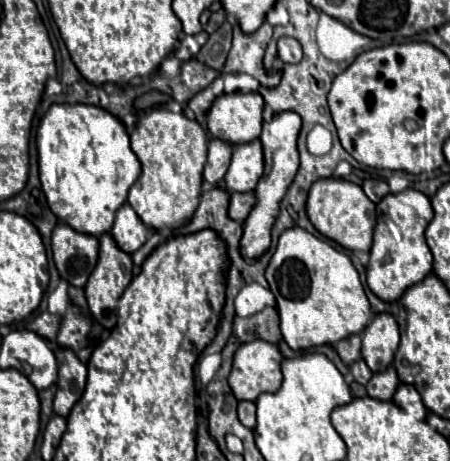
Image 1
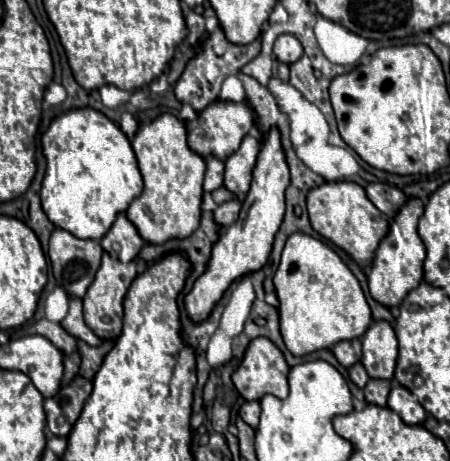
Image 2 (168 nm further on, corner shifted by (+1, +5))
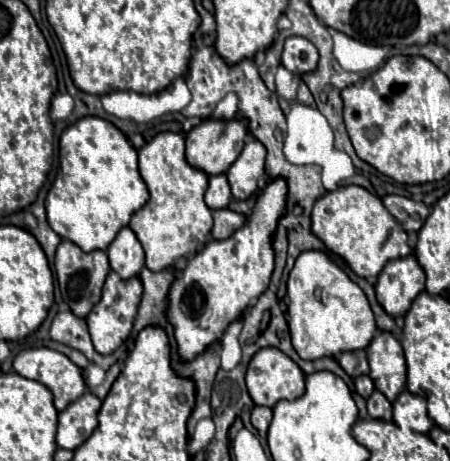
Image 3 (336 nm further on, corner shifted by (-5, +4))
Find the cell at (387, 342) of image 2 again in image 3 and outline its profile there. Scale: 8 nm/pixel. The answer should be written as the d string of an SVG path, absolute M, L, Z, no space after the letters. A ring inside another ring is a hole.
M378 331L366 347L366 353L370 363L370 379L378 391L394 401L398 393L406 389L406 361L400 341L388 331Z

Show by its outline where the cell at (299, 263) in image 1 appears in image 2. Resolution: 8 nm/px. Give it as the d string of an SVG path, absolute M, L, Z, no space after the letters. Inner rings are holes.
M296 232L288 238L274 286L280 300L282 338L294 356L330 348L342 340L360 338L372 322L370 306L356 276L332 248L308 234Z

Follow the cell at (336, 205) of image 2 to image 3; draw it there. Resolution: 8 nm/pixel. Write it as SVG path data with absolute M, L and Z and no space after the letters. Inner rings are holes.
M346 185L338 187L336 191L328 191L314 203L312 233L320 237L330 251L340 255L356 275L370 279L370 283L374 283L372 279L378 277L390 259L412 253L406 243L408 237L398 221L388 213L376 195L358 185Z

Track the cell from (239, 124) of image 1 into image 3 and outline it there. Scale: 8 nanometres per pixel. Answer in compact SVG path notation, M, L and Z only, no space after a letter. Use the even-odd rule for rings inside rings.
M234 117L234 119L204 119L198 127L186 133L186 161L206 171L208 175L226 173L226 169L238 159L238 153L242 153L244 137L248 133L248 121L246 117Z

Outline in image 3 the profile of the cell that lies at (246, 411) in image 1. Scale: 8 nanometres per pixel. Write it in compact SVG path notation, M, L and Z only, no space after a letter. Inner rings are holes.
M254 407L252 409L252 425L258 429L260 435L266 435L270 419L272 419L272 409L270 407Z

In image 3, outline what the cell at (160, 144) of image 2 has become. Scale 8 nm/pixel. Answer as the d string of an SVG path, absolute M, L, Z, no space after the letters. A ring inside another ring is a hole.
M172 131L158 133L142 149L138 149L138 165L140 165L140 175L148 185L150 199L142 209L138 209L132 215L130 229L136 233L138 241L144 247L146 267L152 269L152 271L162 271L166 267L172 267L178 259L194 255L196 247L204 243L206 235L212 229L212 209L204 203L208 175L202 169L196 169L186 161L186 157L184 157L184 137L180 133L172 133Z

